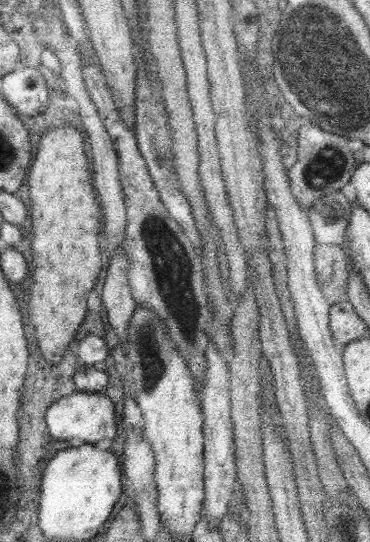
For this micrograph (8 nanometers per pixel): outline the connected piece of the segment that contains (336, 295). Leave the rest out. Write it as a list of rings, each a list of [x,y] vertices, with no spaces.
[[[315,244],[314,276],[323,298],[333,305],[344,299],[350,260],[337,244]]]

